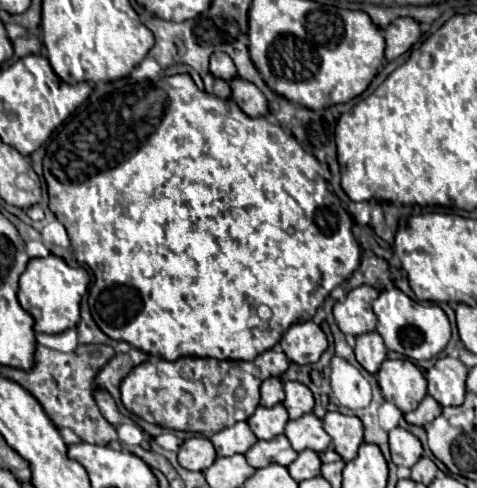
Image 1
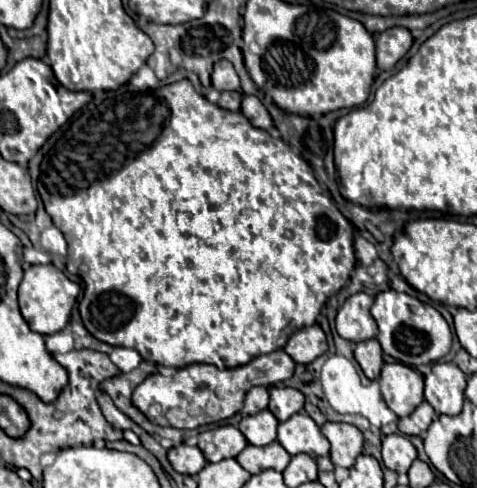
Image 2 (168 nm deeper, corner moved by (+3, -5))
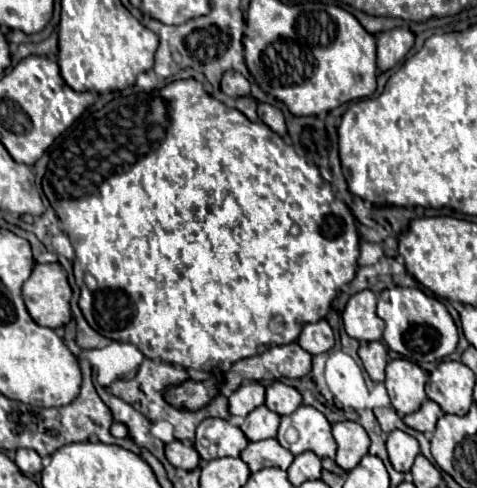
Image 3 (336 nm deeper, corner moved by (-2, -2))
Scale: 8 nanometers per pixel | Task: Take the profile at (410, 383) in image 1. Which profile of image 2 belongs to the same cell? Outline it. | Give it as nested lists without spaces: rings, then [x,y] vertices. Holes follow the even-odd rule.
[[[404,363],[384,365],[378,383],[380,383],[380,391],[386,405],[398,417],[406,417],[424,401],[422,373]]]

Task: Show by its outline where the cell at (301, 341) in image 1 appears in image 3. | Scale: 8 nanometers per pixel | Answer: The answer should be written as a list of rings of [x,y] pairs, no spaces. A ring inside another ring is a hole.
[[[319,320],[315,324],[305,324],[299,336],[299,346],[307,350],[309,354],[321,354],[333,348],[333,330],[325,320]]]

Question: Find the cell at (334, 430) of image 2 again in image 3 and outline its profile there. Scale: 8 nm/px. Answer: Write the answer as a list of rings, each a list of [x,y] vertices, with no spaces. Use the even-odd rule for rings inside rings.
[[[345,420],[345,422],[333,424],[333,436],[335,436],[335,442],[339,446],[335,462],[345,472],[353,470],[369,450],[369,436],[367,436],[365,428],[357,422]]]

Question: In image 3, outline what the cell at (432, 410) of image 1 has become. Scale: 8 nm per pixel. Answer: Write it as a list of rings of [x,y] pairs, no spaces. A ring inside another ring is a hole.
[[[425,400],[417,412],[407,414],[403,420],[405,420],[405,424],[407,424],[409,428],[419,430],[419,432],[423,432],[423,434],[431,434],[431,432],[435,430],[435,424],[437,424],[437,420],[439,420],[441,416],[443,416],[441,408],[439,408],[433,400]]]

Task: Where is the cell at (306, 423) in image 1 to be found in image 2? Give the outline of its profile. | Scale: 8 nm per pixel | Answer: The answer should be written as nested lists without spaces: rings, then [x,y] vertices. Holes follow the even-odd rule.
[[[304,411],[292,415],[288,421],[278,425],[278,443],[290,453],[306,453],[312,457],[328,455],[328,439],[320,433],[320,427]]]

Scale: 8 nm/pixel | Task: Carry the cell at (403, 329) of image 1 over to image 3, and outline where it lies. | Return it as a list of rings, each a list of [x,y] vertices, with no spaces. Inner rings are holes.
[[[419,288],[383,290],[377,302],[377,316],[385,322],[383,338],[389,348],[411,362],[439,362],[449,356],[459,340],[459,330],[447,308],[433,296],[423,294]]]

